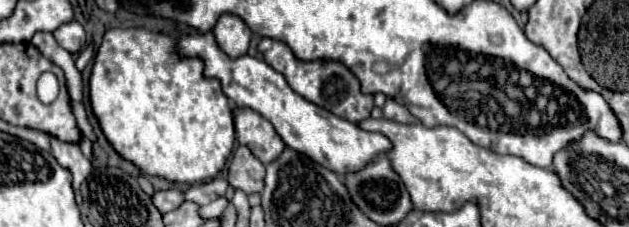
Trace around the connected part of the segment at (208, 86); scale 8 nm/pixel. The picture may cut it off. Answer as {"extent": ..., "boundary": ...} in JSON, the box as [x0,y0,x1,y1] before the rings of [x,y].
{"extent":[90,27,236,183],"boundary":[[[144,27],[108,29],[94,59],[90,101],[112,147],[146,175],[158,175],[176,183],[214,179],[236,141],[232,105],[222,93],[220,81],[204,77],[204,61],[200,57],[182,57],[176,37],[168,33],[154,33]]]}

